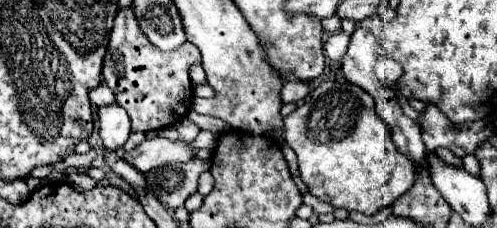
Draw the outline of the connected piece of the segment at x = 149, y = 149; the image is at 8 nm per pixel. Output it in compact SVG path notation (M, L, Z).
M161 137L145 139L133 151L125 151L125 161L141 173L147 173L149 169L157 169L161 165L175 163L175 161L185 163L191 157L193 157L193 153L185 143L169 141L169 139L161 139Z

